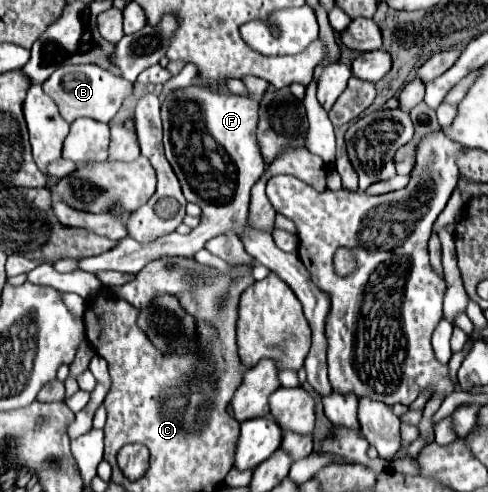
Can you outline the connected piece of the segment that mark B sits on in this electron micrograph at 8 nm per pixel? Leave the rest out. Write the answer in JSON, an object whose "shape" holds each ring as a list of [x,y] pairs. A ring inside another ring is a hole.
{"shape":[[[65,65],[59,67],[43,83],[43,91],[55,101],[61,117],[67,123],[73,123],[79,117],[109,123],[119,111],[123,99],[133,91],[133,83],[125,81],[123,77],[115,77],[113,73],[107,73],[107,69],[101,69],[99,65]]]}

